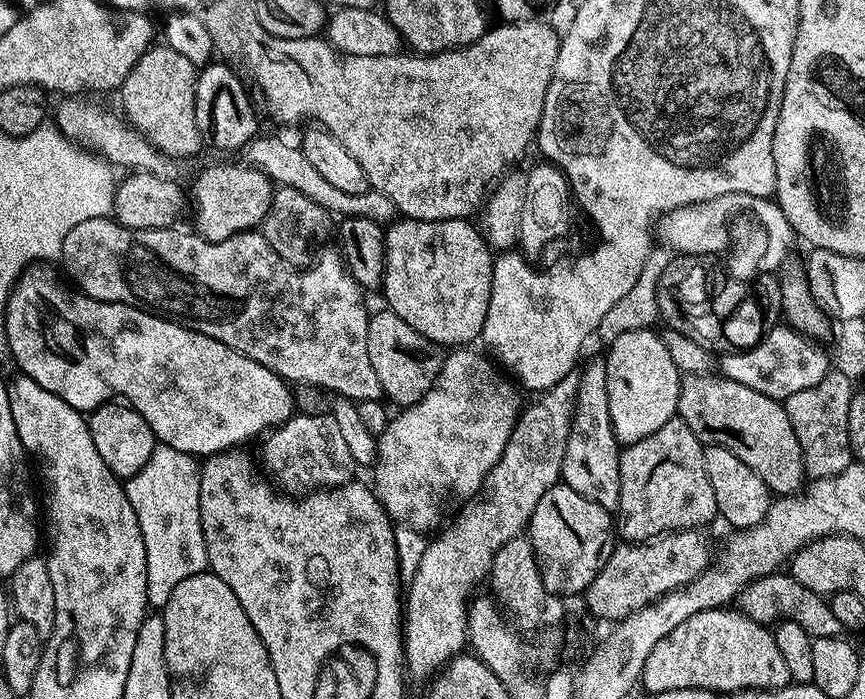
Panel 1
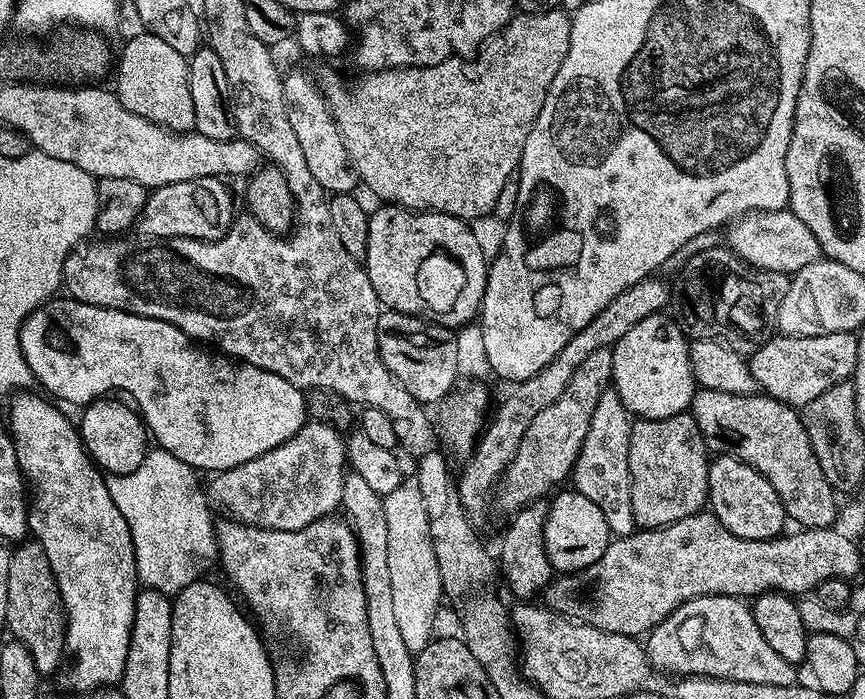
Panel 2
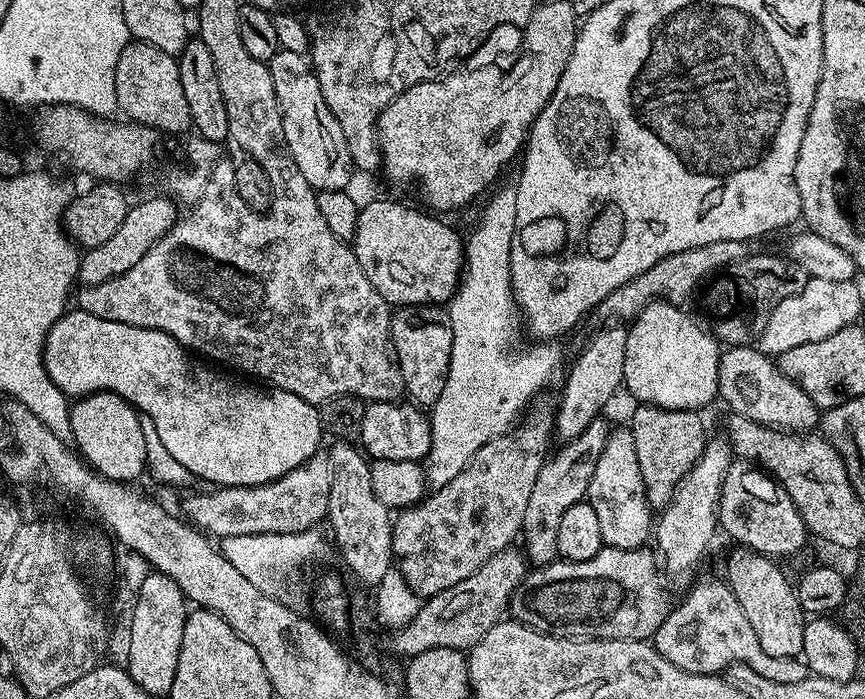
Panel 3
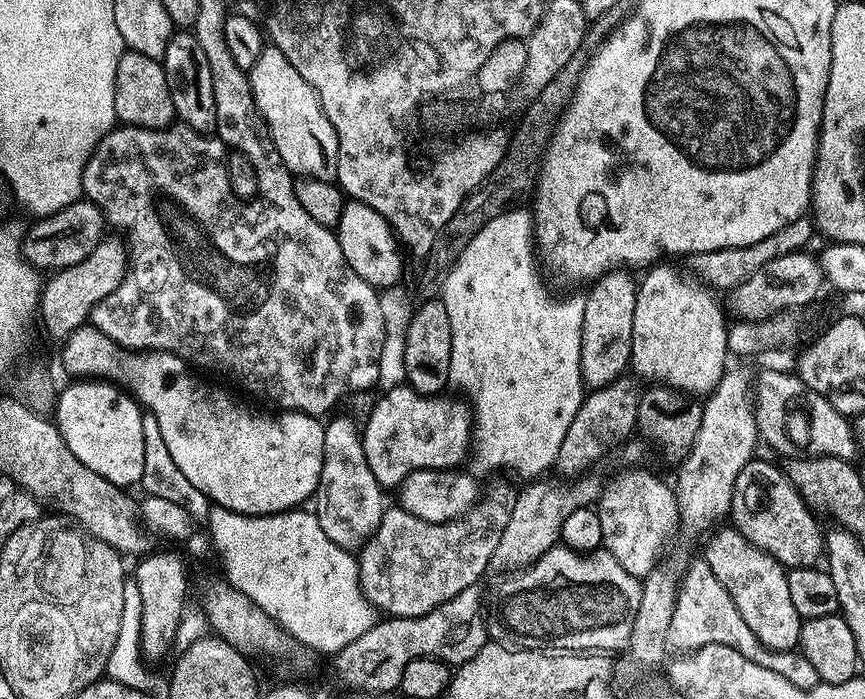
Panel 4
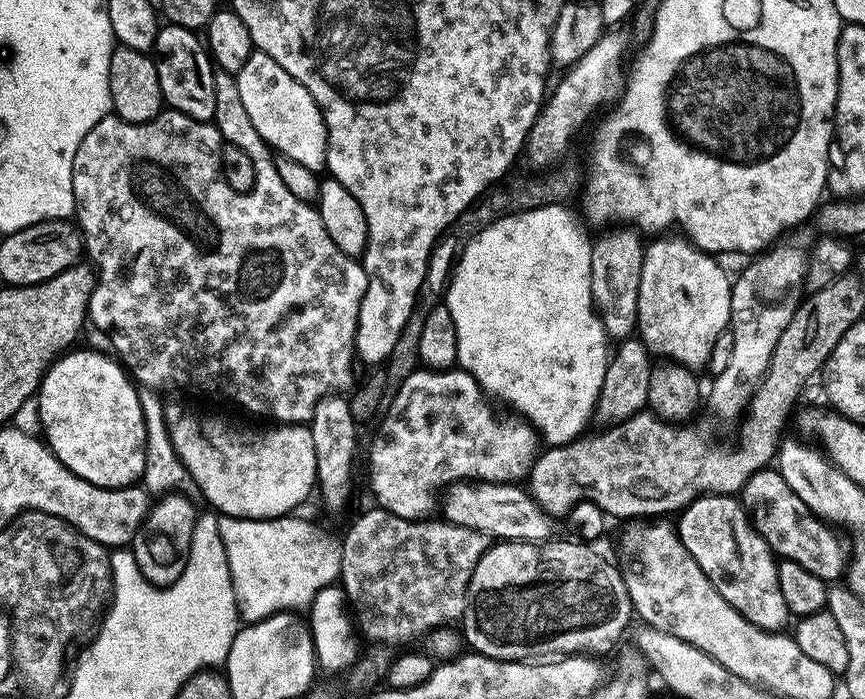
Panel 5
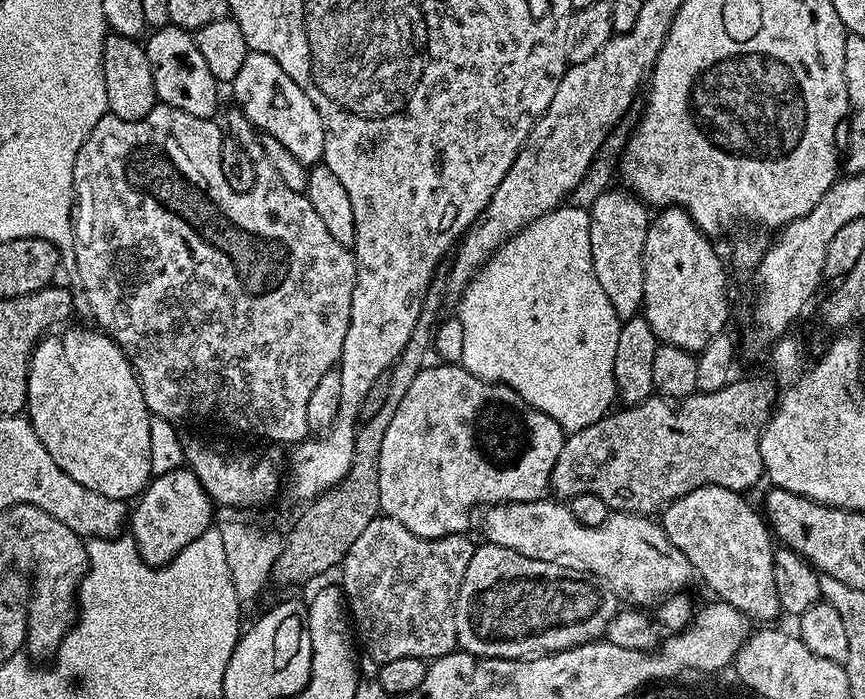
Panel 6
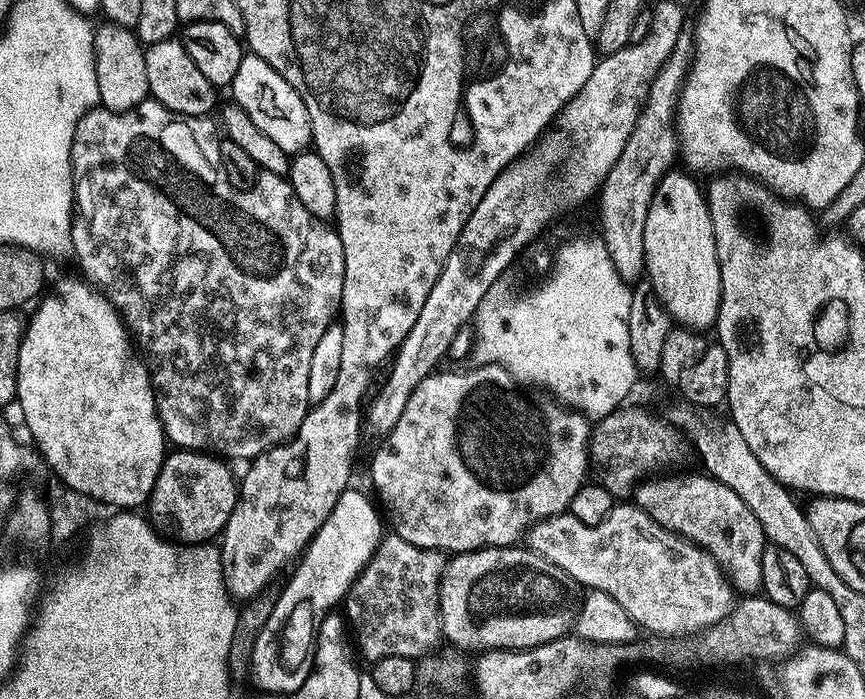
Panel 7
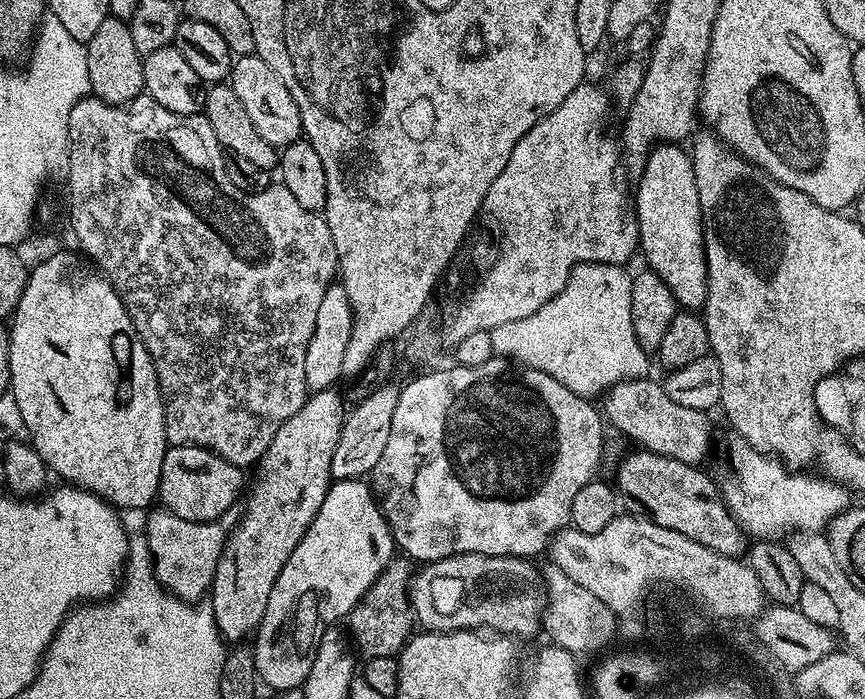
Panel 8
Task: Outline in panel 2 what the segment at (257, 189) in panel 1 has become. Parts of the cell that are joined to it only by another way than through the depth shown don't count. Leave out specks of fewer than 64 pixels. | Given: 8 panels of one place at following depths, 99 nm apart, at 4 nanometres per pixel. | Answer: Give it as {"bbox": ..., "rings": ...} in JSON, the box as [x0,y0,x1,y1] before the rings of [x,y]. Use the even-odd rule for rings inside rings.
{"bbox":[135,176,232,241],"rings":[[[219,176],[194,178],[190,182],[174,182],[170,186],[151,189],[144,201],[144,209],[136,221],[135,231],[144,236],[156,236],[157,241],[173,236],[191,240],[220,240],[232,227],[232,192]]]}

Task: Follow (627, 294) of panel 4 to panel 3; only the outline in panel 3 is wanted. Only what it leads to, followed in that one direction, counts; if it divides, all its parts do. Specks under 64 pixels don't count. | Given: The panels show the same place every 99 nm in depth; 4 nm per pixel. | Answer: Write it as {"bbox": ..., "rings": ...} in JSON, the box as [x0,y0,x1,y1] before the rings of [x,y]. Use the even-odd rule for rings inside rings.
{"bbox":[554,326,627,441],"rings":[[[604,326],[588,340],[588,345],[580,352],[580,357],[572,364],[568,372],[568,381],[564,384],[564,397],[560,400],[560,409],[554,419],[554,432],[561,441],[573,440],[596,420],[616,391],[621,391],[624,383],[624,367],[626,366],[627,327]]]}

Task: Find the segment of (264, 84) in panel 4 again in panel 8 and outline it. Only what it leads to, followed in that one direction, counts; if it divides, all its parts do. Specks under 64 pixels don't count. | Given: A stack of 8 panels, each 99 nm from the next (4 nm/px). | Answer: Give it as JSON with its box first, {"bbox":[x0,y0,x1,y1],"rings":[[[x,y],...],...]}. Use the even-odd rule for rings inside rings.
{"bbox":[230,56,302,146],"rings":[[[241,56],[233,63],[230,73],[230,83],[234,94],[242,98],[242,106],[246,106],[246,114],[250,114],[250,122],[254,122],[258,134],[266,138],[266,142],[277,146],[292,144],[301,139],[302,129],[300,127],[300,111],[282,78],[266,66],[261,56]]]}

